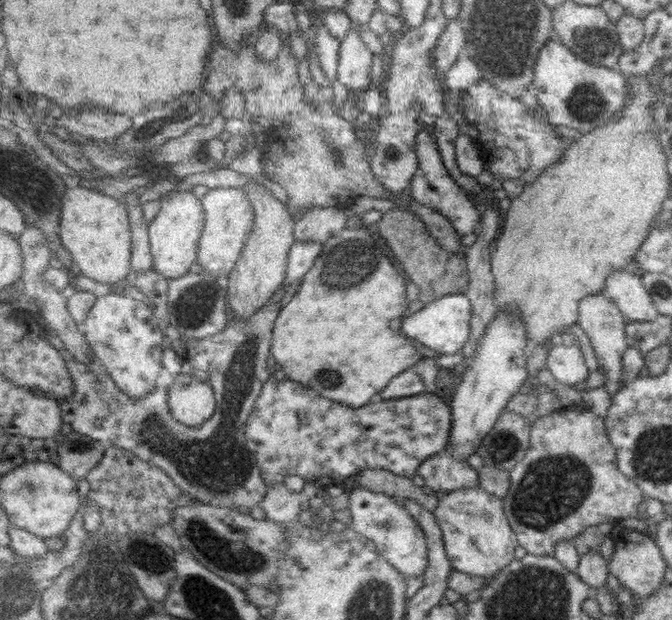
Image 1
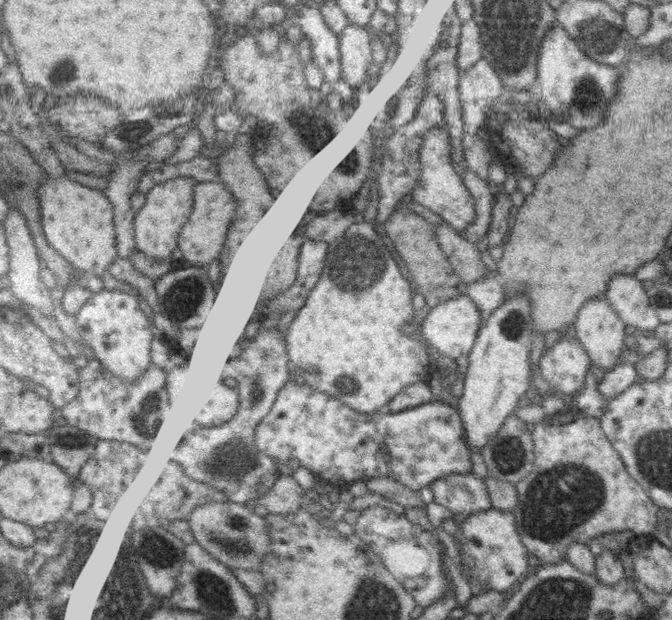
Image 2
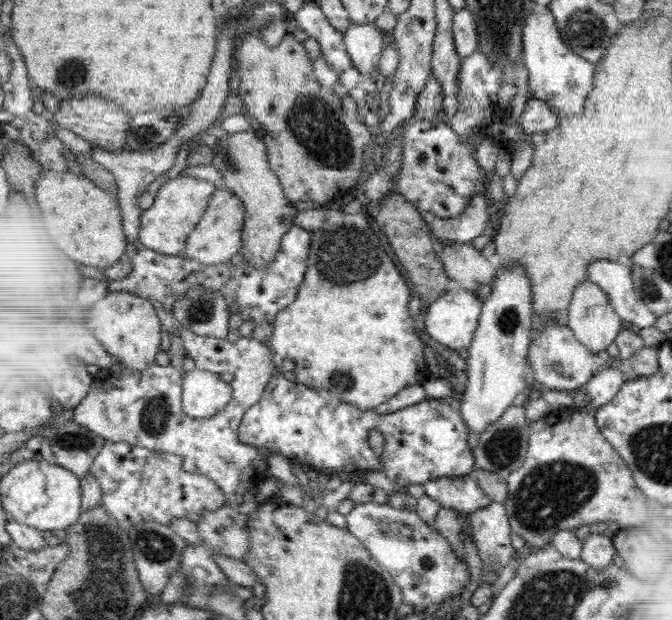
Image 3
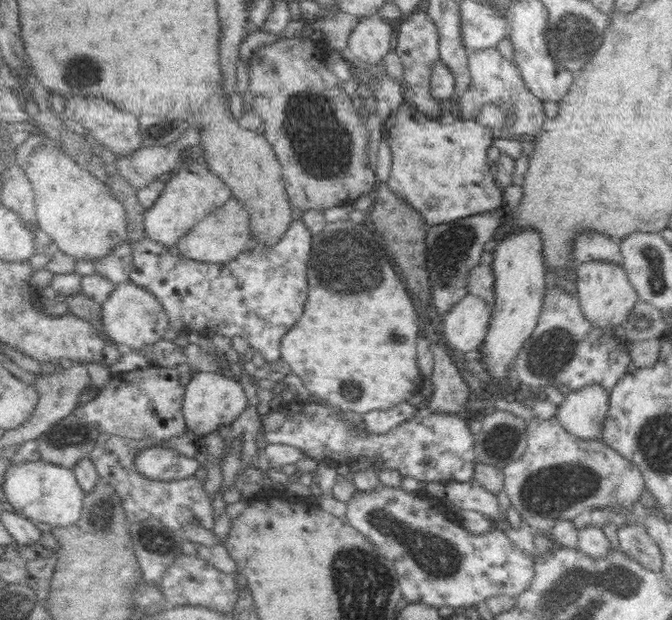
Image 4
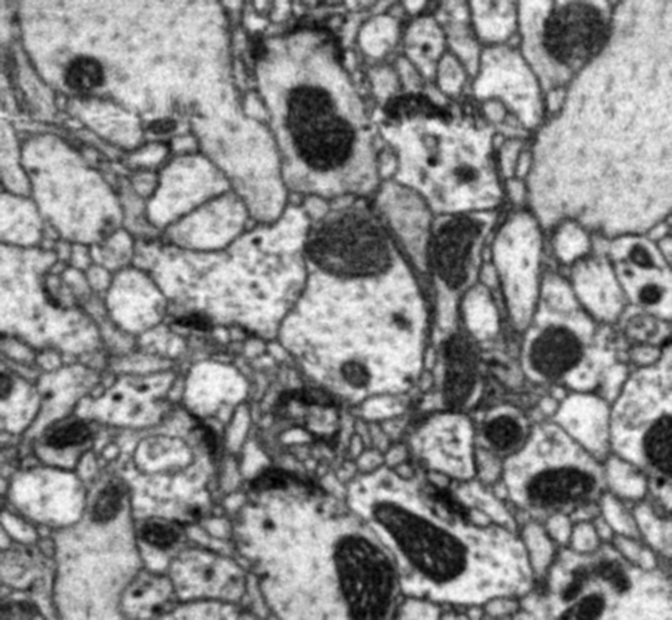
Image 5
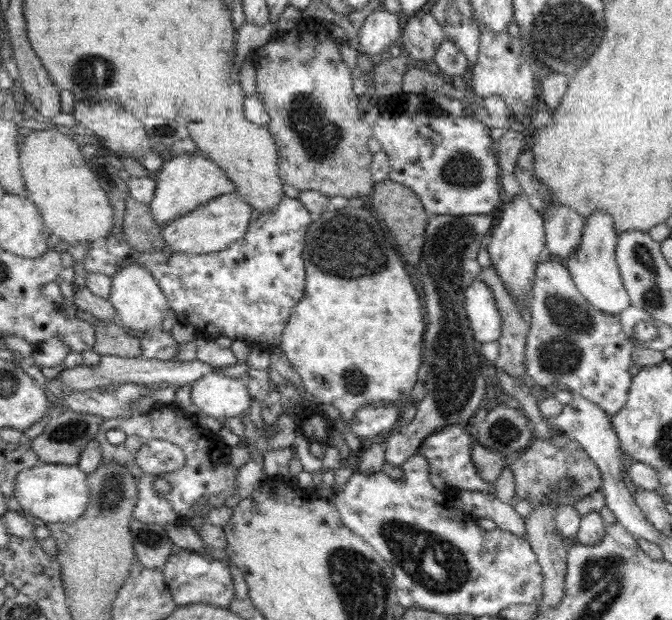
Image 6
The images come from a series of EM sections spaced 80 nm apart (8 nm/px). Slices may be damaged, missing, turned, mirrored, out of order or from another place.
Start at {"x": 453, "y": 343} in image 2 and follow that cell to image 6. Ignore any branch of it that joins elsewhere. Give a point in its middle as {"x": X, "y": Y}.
{"x": 482, "y": 308}

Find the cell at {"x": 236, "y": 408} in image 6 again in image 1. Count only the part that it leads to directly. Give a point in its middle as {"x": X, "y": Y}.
{"x": 192, "y": 401}

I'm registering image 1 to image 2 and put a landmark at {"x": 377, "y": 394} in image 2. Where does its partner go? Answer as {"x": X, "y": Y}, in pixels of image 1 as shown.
{"x": 365, "y": 386}

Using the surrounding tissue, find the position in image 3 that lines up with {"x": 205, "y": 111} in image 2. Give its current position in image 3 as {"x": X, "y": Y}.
{"x": 211, "y": 114}

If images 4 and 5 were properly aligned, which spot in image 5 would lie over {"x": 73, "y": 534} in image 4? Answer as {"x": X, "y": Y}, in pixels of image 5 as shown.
{"x": 73, "y": 537}

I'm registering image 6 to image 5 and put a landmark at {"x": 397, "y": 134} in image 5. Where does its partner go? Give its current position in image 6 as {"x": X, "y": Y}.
{"x": 392, "y": 133}

